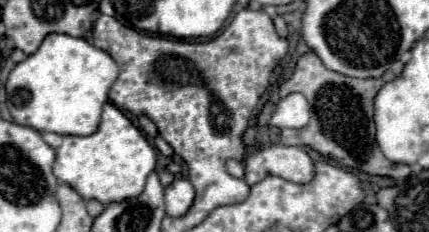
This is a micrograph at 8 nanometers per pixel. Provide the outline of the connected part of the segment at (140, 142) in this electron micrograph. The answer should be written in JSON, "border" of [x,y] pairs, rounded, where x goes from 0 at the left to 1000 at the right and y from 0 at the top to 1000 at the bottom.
{"border":[[[259,440],[240,457],[231,560],[212,586],[152,586],[133,647],[124,750],[189,836],[193,862],[231,862],[235,879],[319,853],[338,810],[343,759],[361,733],[361,638],[324,569],[324,552]]]}

